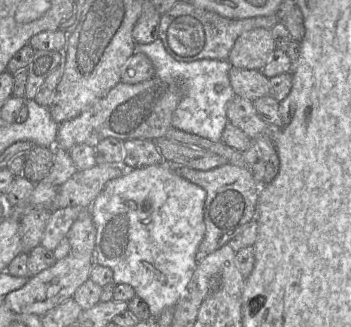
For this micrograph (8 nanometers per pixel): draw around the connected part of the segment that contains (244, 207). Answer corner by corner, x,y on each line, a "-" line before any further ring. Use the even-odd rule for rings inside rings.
227,163
208,171
200,171
181,165
172,165
181,177
199,185
206,191
204,204
205,234
196,253
199,263
231,239
241,236
246,224
257,215
260,186
246,167

